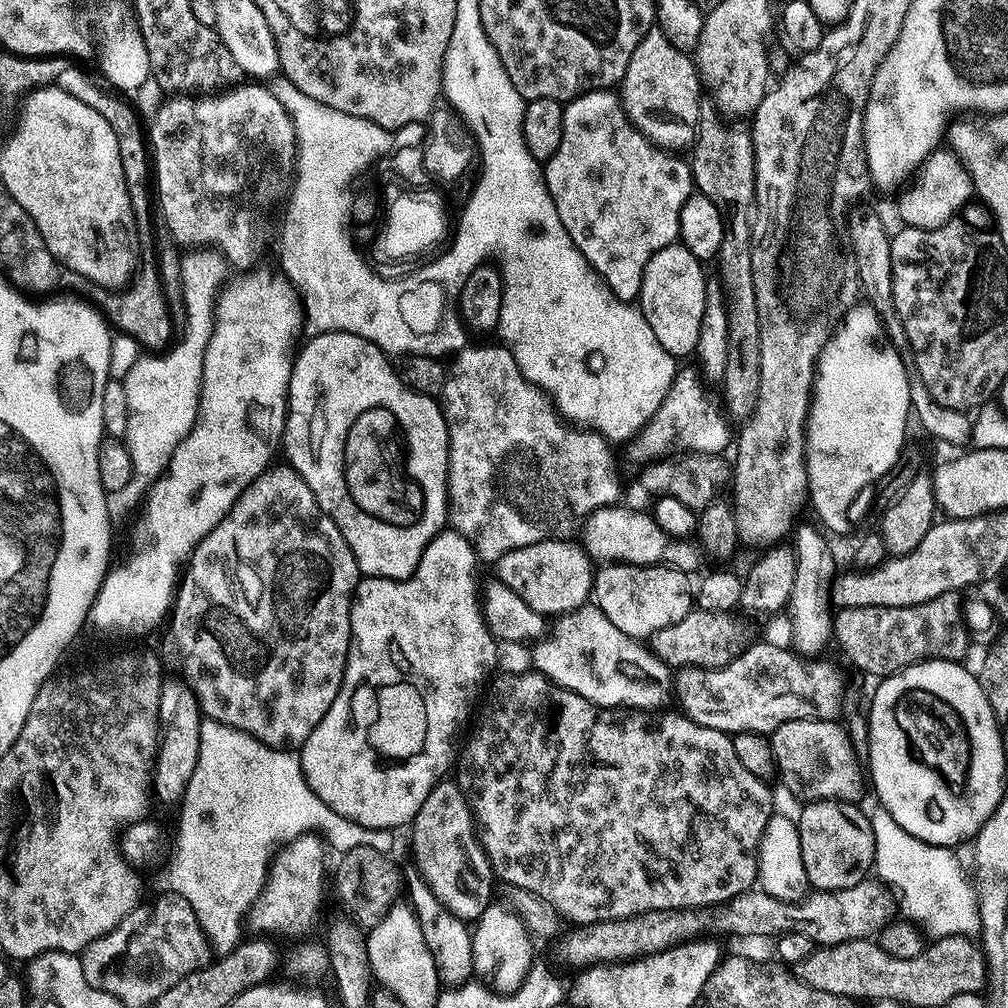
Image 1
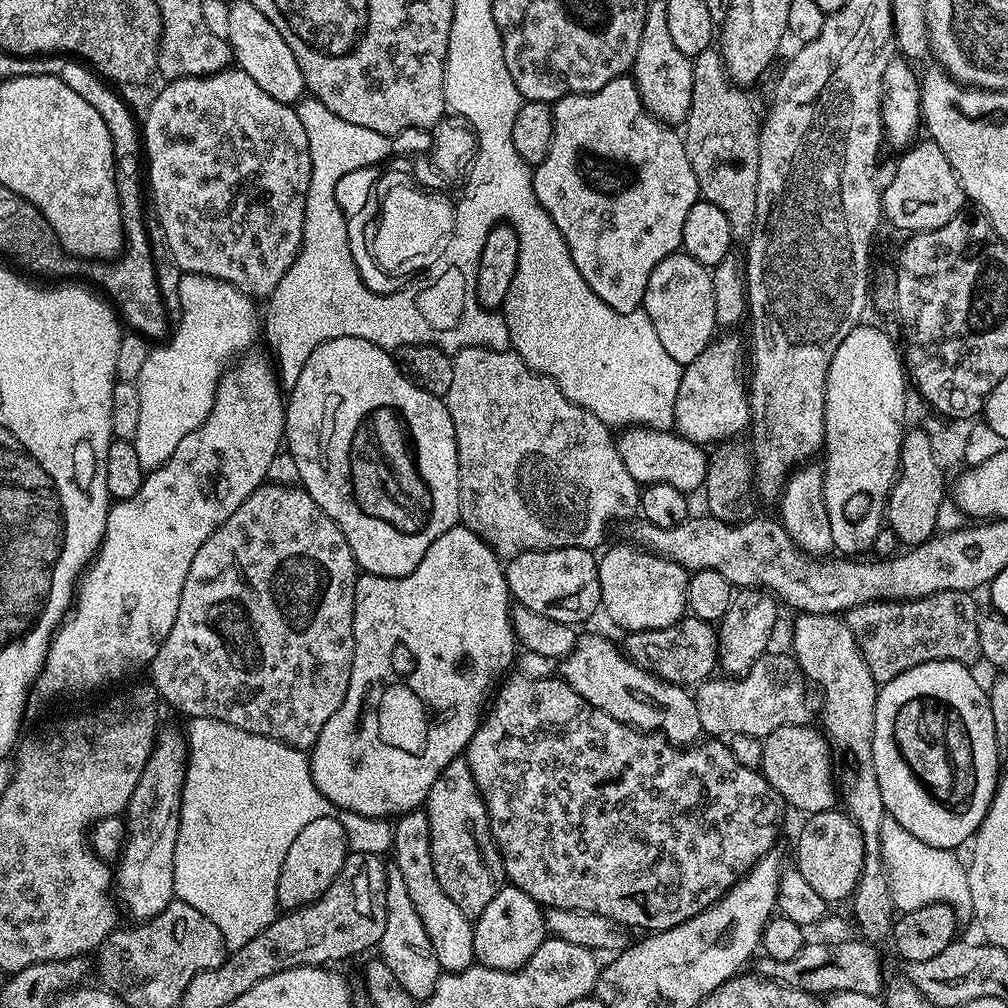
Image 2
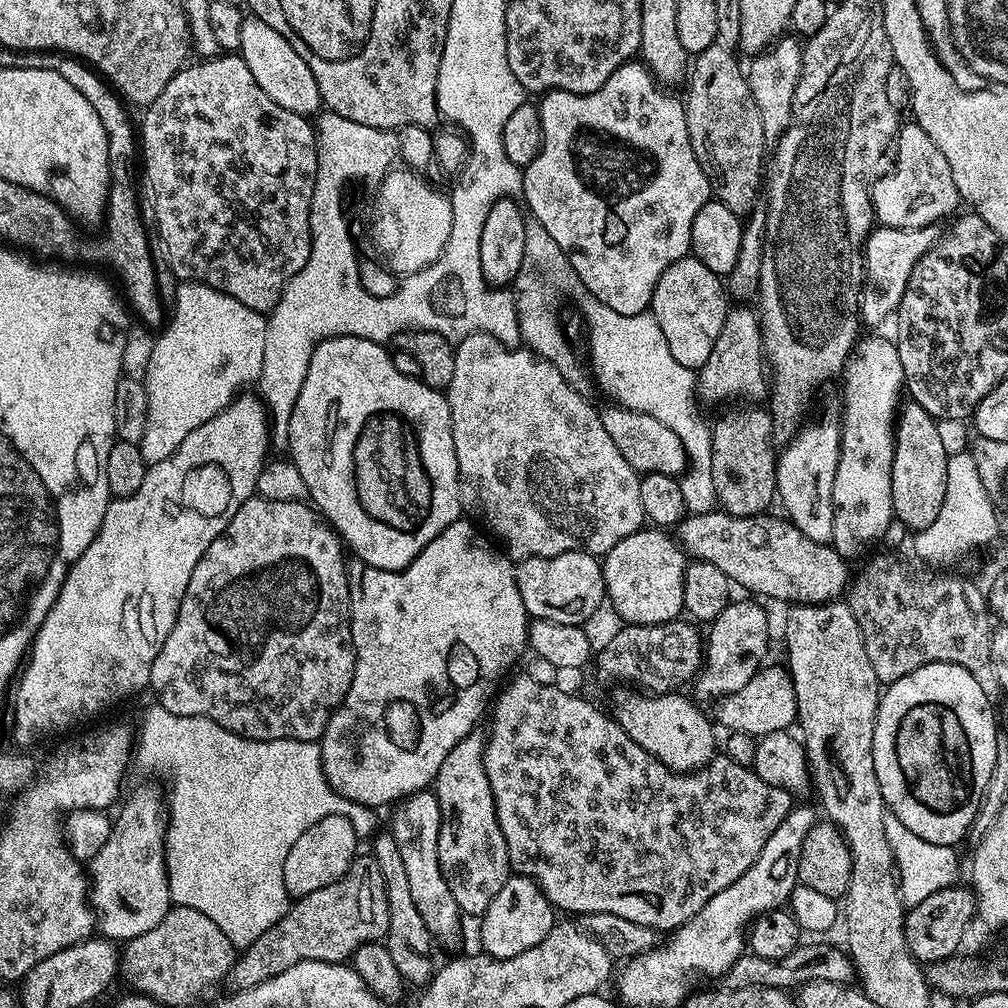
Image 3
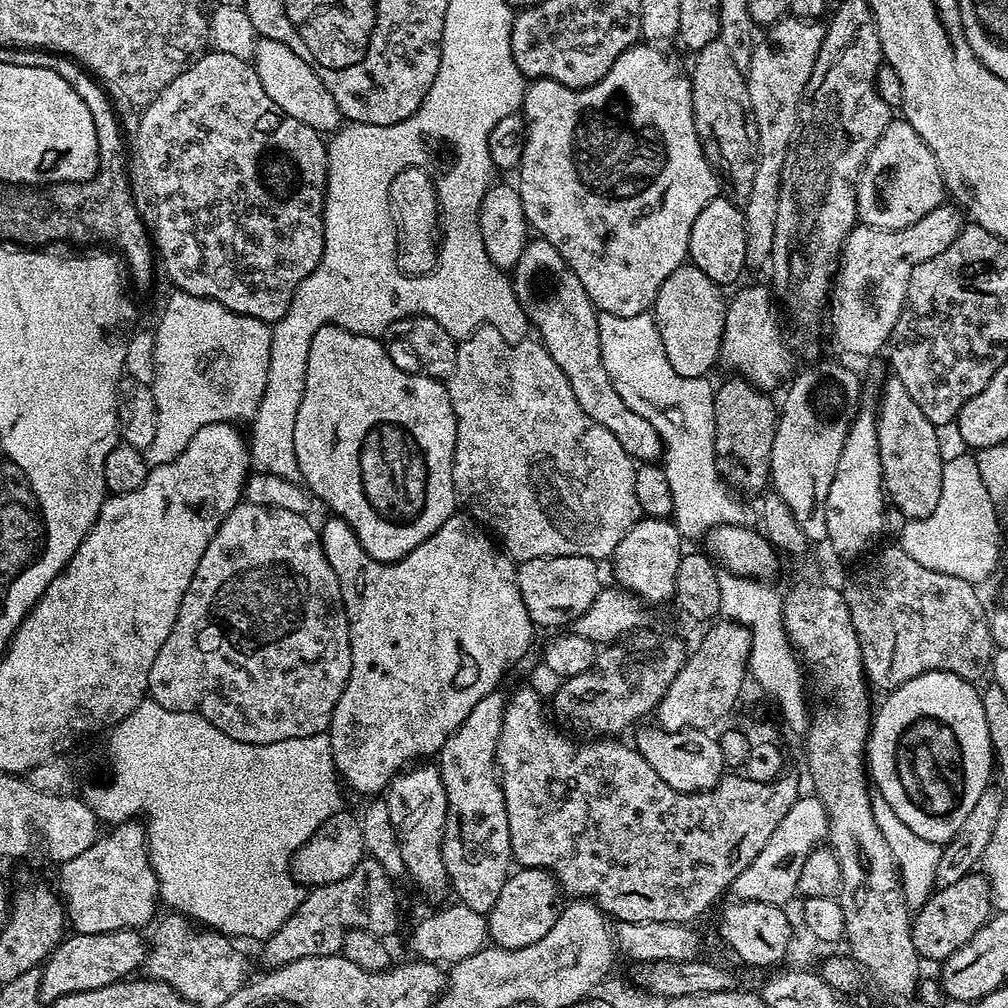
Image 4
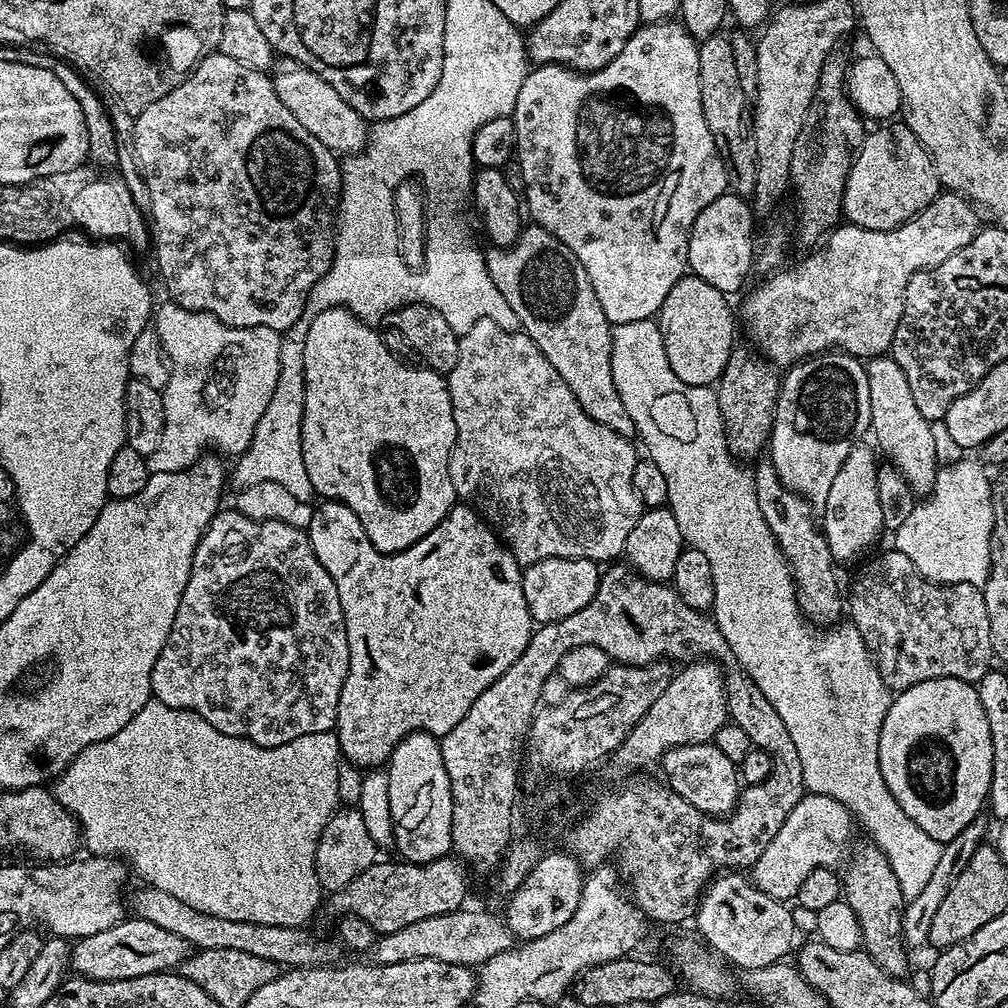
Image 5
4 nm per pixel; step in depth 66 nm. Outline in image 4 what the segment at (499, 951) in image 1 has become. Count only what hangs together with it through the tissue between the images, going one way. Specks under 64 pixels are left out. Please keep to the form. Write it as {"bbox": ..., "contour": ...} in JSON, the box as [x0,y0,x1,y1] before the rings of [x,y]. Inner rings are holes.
{"bbox":[486,867,562,948],"contour":[[[517,867],[502,886],[498,902],[486,913],[491,943],[498,948],[521,948],[546,938],[562,911],[559,896],[562,896],[562,889],[549,872]]]}

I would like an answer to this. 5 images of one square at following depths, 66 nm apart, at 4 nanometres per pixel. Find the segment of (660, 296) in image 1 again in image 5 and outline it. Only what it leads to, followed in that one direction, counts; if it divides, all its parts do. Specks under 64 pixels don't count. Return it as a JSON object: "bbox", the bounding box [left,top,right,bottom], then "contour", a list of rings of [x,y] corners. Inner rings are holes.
{"bbox":[658,274,738,388],"contour":[[[691,274],[684,275],[678,282],[674,282],[674,290],[666,294],[666,302],[662,302],[658,313],[658,323],[662,342],[666,346],[666,358],[670,362],[670,370],[678,374],[682,382],[690,386],[702,386],[703,388],[715,385],[720,379],[722,370],[730,358],[736,336],[738,324],[734,319],[734,308],[728,305],[729,297],[723,292],[714,290],[710,282],[702,282],[702,278]]]}

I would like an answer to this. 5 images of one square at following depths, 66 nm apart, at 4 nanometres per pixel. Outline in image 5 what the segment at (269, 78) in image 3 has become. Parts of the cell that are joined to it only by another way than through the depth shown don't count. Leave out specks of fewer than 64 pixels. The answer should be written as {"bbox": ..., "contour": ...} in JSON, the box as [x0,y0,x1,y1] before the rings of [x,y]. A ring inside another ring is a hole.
{"bbox":[270,58,369,154],"contour":[[[287,58],[277,59],[270,75],[278,98],[282,98],[282,106],[286,106],[286,110],[290,110],[290,114],[294,114],[294,118],[298,118],[298,122],[302,122],[302,126],[322,142],[322,146],[337,154],[355,154],[367,144],[369,121],[362,119],[358,110],[344,101],[342,94],[338,94],[326,78]]]}

